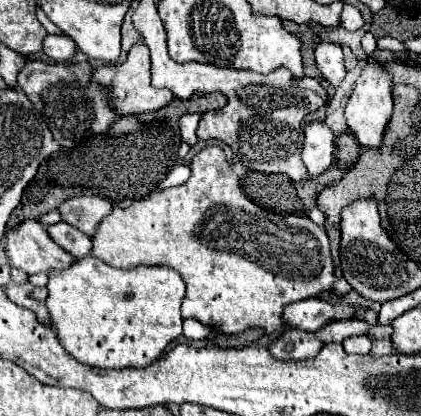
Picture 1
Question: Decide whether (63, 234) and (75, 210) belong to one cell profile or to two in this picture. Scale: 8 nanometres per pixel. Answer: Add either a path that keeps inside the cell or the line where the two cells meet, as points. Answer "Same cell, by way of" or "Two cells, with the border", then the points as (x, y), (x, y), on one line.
Two cells, with the border (61, 220), (64, 221), (64, 223), (67, 223), (68, 225), (71, 225), (72, 227), (79, 229), (80, 231), (82, 231), (82, 233), (91, 236)

